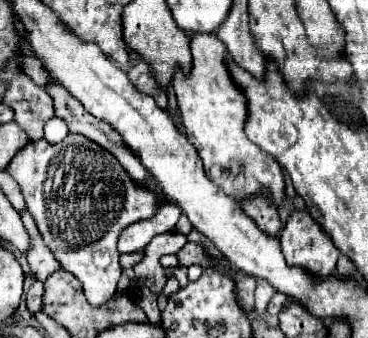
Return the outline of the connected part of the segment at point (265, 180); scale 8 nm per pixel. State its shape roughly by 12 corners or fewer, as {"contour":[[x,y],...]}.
{"contour":[[192,34],[176,70],[186,136],[234,200],[284,198],[282,168],[244,134],[224,42]]}

